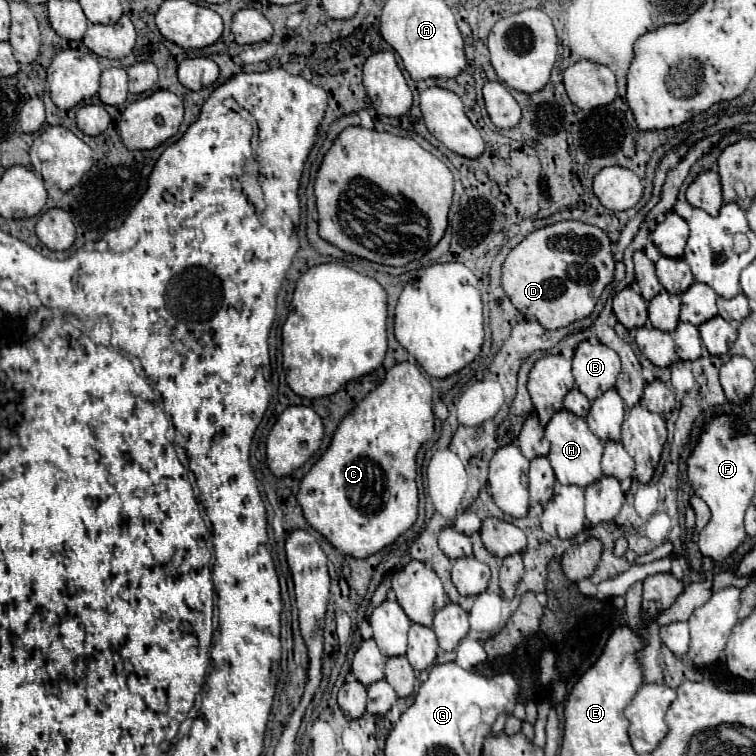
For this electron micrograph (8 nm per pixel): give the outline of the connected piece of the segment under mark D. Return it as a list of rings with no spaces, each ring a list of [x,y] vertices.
[[[560,221],[542,229],[532,231],[520,245],[516,245],[502,265],[502,289],[510,297],[512,305],[526,317],[536,317],[536,321],[546,329],[560,329],[578,319],[592,315],[602,291],[614,281],[614,255],[608,235],[594,225],[582,221]]]

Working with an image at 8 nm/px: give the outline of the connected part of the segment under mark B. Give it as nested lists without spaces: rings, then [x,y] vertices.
[[[582,341],[574,351],[572,369],[576,387],[588,397],[588,401],[594,401],[614,387],[620,373],[620,357],[602,343]]]

